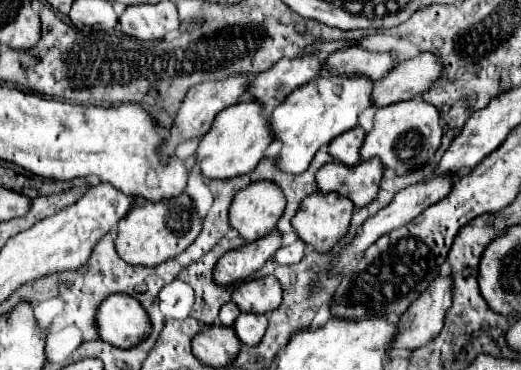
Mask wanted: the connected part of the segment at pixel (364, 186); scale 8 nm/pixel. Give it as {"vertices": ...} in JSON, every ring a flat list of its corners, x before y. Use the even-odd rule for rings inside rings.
{"vertices":[[378,157,360,161,360,165,354,167,334,159,318,171,318,189,322,193,340,193,342,197,348,197,356,207,362,207,378,195,382,175,384,165]]}

